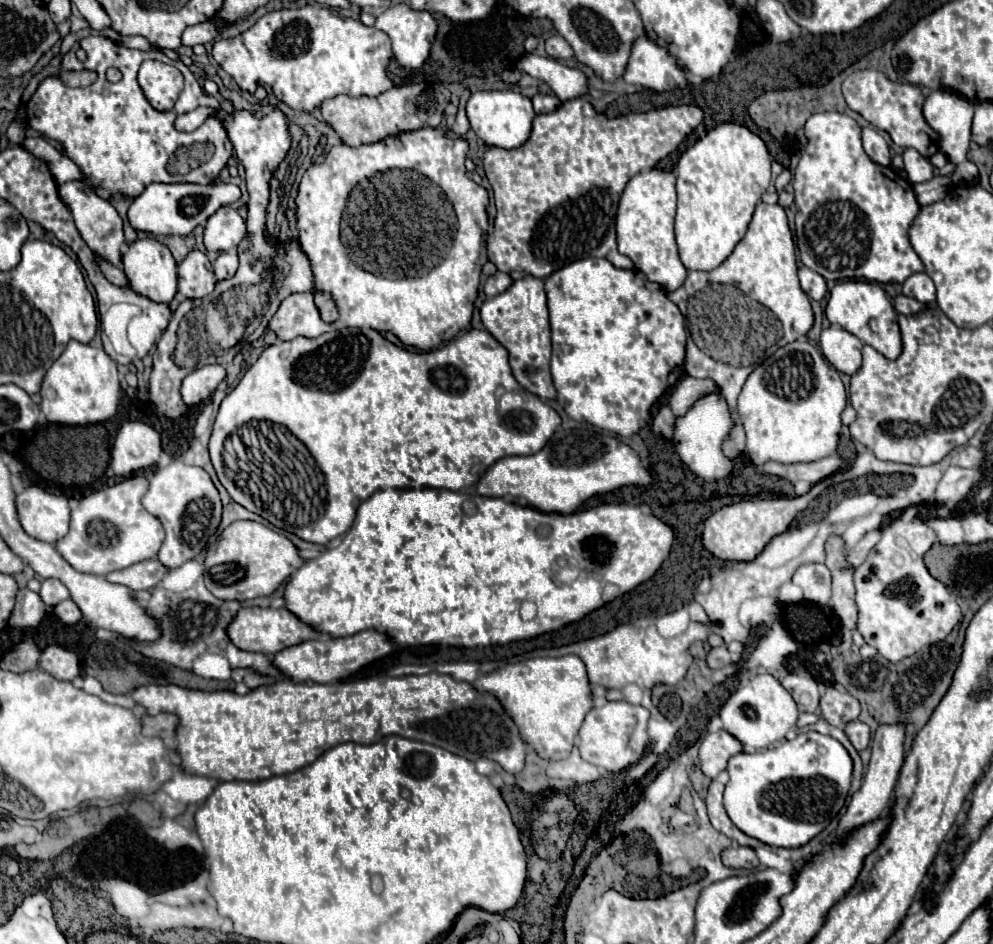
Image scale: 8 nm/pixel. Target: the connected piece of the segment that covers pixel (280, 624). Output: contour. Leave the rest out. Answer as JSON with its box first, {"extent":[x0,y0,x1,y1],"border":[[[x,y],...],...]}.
{"extent":[228,606,318,656],"border":[[[250,606],[250,608],[240,608],[240,612],[232,618],[232,624],[228,624],[228,638],[236,648],[246,650],[246,652],[260,652],[264,656],[274,656],[276,652],[300,644],[304,640],[312,640],[318,634],[300,622],[294,614],[290,614],[286,608],[272,610],[272,608],[260,608],[260,606]]]}

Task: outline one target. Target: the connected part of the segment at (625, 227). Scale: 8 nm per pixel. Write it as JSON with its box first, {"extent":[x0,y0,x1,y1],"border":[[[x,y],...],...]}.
{"extent":[616,170,686,292],"border":[[[650,170],[636,174],[624,188],[616,212],[618,250],[642,270],[648,280],[660,284],[666,292],[674,292],[686,280],[686,268],[678,258],[674,240],[674,214],[676,214],[676,178],[672,172]]]}

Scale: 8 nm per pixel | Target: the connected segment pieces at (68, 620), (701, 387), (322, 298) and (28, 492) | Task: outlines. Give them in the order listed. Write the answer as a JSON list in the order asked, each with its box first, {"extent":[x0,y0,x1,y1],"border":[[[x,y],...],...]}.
[{"extent":[54,600,82,624],"border":[[[64,600],[60,604],[54,606],[54,614],[60,618],[60,622],[64,624],[76,624],[82,618],[80,608],[72,602],[72,600]]]},{"extent":[670,376,716,416],"border":[[[684,376],[674,388],[672,388],[672,396],[670,396],[670,408],[676,416],[684,414],[692,402],[696,398],[700,398],[702,394],[710,392],[710,390],[716,390],[716,384],[714,380],[696,380],[696,378],[690,378],[690,376]]]},{"extent":[315,291,338,317],"border":[[[315,291],[315,305],[317,306],[321,317],[337,317],[338,310],[334,300],[330,295],[321,291]]]},{"extent":[18,486,70,544],"border":[[[38,486],[24,488],[18,498],[18,516],[22,528],[36,540],[56,544],[68,534],[70,506],[66,496],[48,494]]]}]

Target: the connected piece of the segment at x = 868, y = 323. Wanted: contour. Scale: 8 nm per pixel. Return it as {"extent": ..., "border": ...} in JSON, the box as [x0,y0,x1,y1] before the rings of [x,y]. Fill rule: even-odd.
{"extent":[826,280,902,360],"border":[[[862,280],[838,282],[830,290],[830,298],[826,304],[826,316],[832,324],[838,324],[850,334],[858,336],[864,344],[870,344],[888,360],[896,360],[896,356],[900,356],[902,340],[900,340],[898,312],[894,310],[894,304],[888,298],[888,294],[878,284],[862,282]]]}

